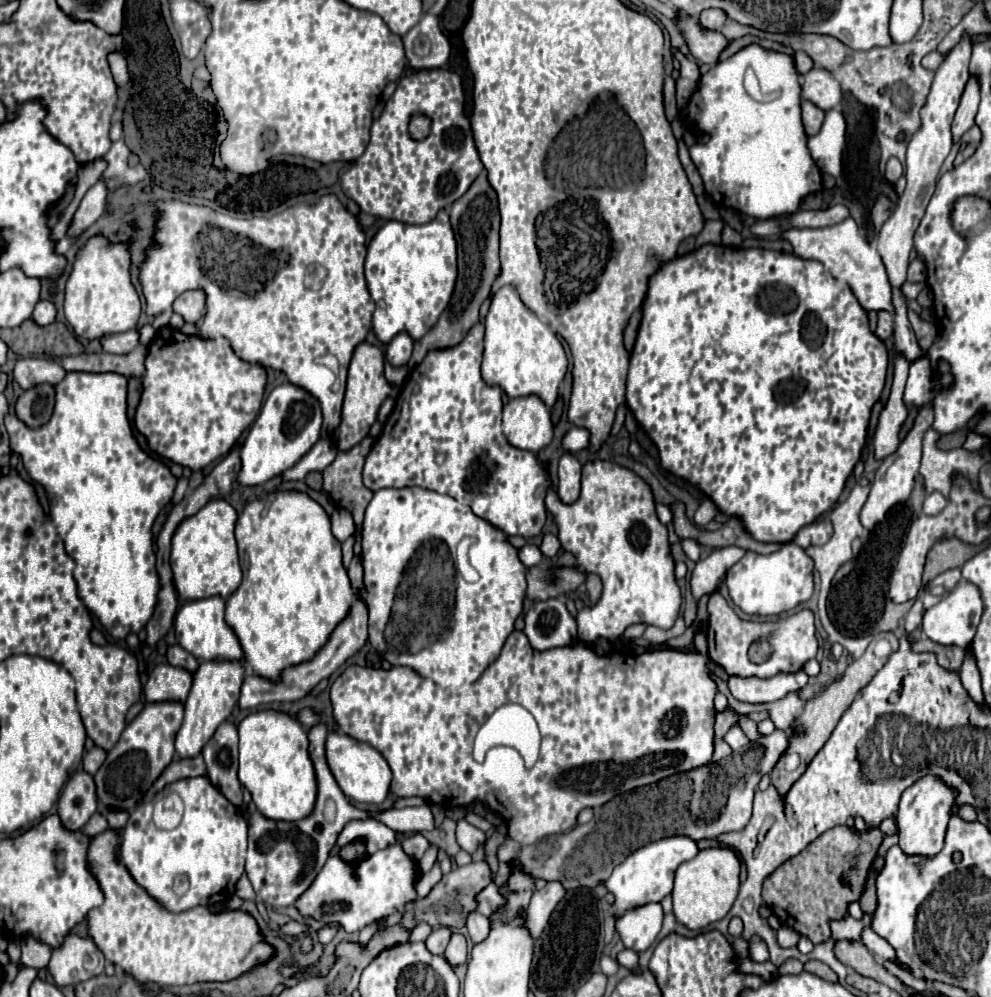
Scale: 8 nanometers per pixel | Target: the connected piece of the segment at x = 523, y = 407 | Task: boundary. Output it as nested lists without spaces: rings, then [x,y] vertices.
[[[538,396],[514,398],[504,406],[502,432],[514,448],[538,452],[552,442],[550,410]]]

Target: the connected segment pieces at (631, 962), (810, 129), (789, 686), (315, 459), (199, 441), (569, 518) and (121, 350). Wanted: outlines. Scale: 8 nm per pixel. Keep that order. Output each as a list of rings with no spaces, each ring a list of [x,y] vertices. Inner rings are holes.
[[[622,950],[618,954],[618,962],[620,962],[620,966],[630,968],[630,972],[640,972],[640,968],[638,968],[638,954],[632,952],[632,950]]]
[[[802,100],[800,104],[802,108],[802,124],[804,124],[804,130],[808,136],[814,136],[818,134],[822,122],[824,122],[824,112],[820,108],[816,108],[812,102],[808,100]]]
[[[800,670],[796,674],[780,674],[772,678],[728,678],[728,688],[740,702],[766,704],[786,698],[790,692],[798,692],[808,684],[808,676]]]
[[[320,438],[292,468],[282,474],[282,480],[302,480],[308,472],[324,470],[336,458],[336,448],[326,438]]]
[[[164,328],[156,334],[150,354],[146,358],[144,392],[136,410],[134,424],[140,434],[146,436],[148,446],[162,458],[176,464],[188,466],[190,470],[202,470],[216,458],[228,454],[238,438],[256,420],[266,386],[266,370],[262,366],[248,364],[240,360],[226,338],[202,340],[198,336],[184,336],[178,330]]]
[[[588,462],[582,472],[580,498],[574,504],[564,504],[549,488],[546,508],[554,514],[562,548],[576,556],[582,570],[598,574],[604,584],[598,604],[582,608],[576,616],[582,642],[594,642],[596,638],[616,640],[630,624],[650,624],[662,630],[674,626],[682,594],[674,578],[668,530],[660,524],[650,486],[640,476],[614,462]]]
[[[130,330],[124,334],[112,334],[112,336],[104,336],[100,342],[102,342],[102,348],[110,354],[128,354],[140,344],[140,332]]]

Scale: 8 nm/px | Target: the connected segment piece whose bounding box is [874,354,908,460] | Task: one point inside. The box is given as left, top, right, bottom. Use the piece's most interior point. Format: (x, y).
(886, 440)

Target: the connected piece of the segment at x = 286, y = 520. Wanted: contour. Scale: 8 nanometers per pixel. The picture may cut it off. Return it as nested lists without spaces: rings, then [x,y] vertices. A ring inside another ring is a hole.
[[[272,492],[262,500],[250,502],[238,518],[236,540],[244,580],[226,600],[226,624],[240,640],[244,660],[254,674],[270,682],[280,682],[282,670],[316,656],[354,604],[354,588],[342,566],[342,548],[332,536],[329,515],[304,492]]]

